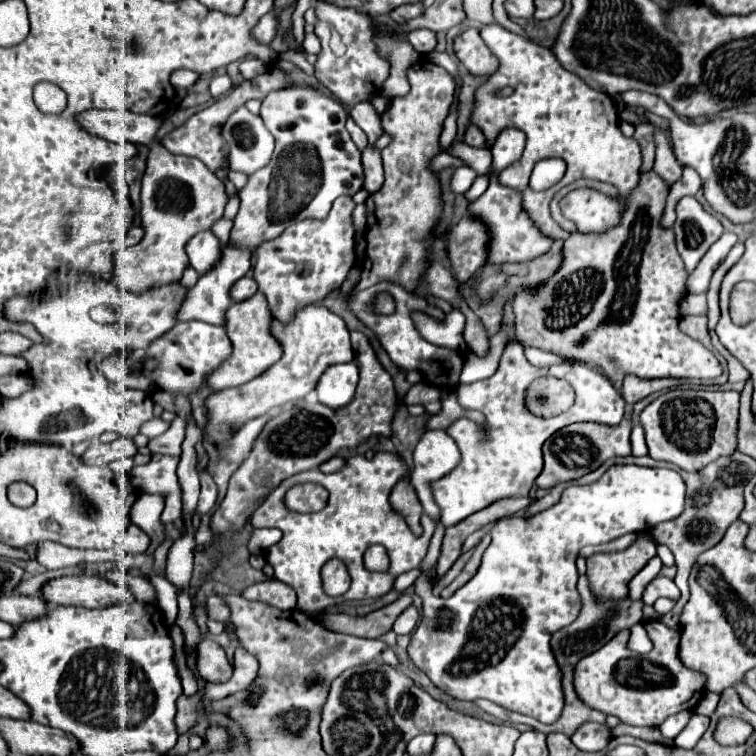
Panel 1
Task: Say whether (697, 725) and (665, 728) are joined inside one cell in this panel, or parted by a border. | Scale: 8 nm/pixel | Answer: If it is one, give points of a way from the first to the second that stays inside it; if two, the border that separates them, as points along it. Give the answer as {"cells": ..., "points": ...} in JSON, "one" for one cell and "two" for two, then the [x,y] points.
{"cells":"two","points":[[673,740],[682,732],[682,729],[684,729],[684,727],[686,727],[686,725],[688,724],[688,721],[691,717],[691,711]]}

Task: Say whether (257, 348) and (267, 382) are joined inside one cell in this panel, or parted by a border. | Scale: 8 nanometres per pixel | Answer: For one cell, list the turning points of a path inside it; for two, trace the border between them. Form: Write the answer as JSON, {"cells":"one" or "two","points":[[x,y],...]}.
{"cells":"two","points":[[215,392],[249,383],[252,379],[265,373],[274,363],[277,363],[282,358],[282,346],[271,332],[273,318]]}

